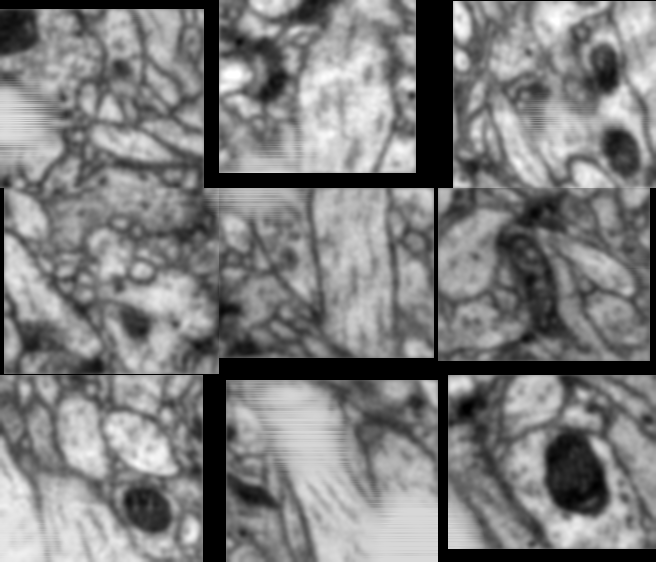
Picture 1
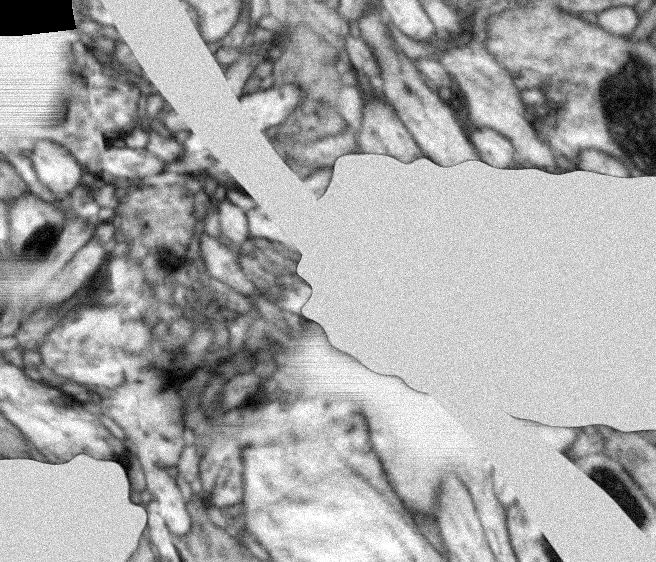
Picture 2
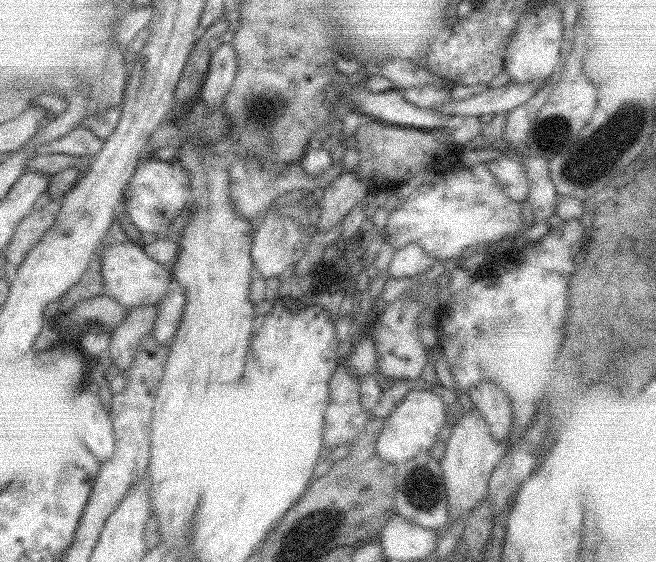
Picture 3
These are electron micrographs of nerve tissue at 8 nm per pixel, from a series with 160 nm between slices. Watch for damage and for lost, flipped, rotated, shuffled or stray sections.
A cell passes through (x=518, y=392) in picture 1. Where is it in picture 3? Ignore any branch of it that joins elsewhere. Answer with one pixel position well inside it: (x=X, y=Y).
(x=89, y=419)

